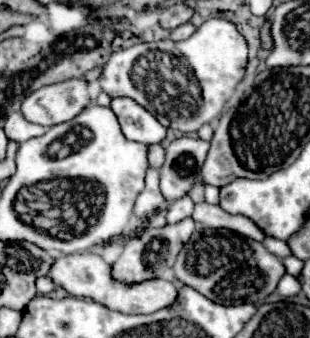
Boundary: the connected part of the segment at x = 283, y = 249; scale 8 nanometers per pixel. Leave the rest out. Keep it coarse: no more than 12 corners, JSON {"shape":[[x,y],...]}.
{"shape":[[264,238],[264,246],[278,258],[292,254],[284,240]]}

